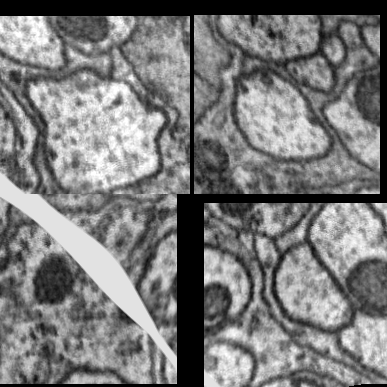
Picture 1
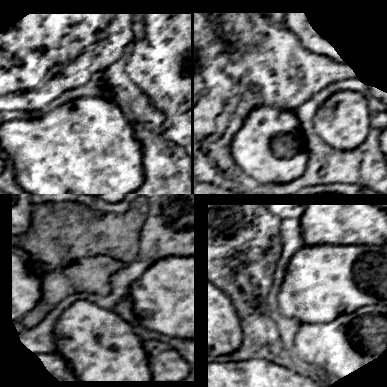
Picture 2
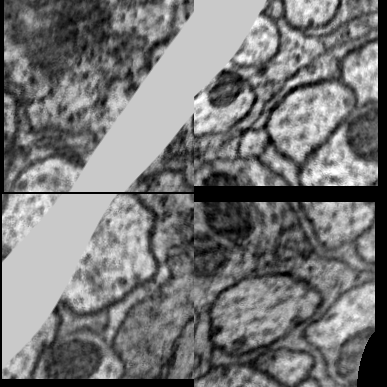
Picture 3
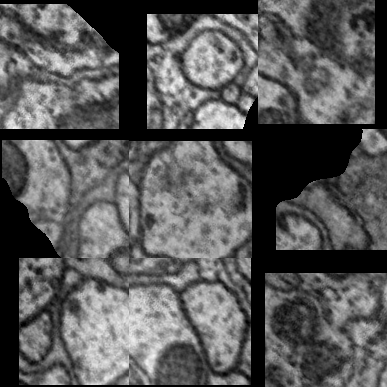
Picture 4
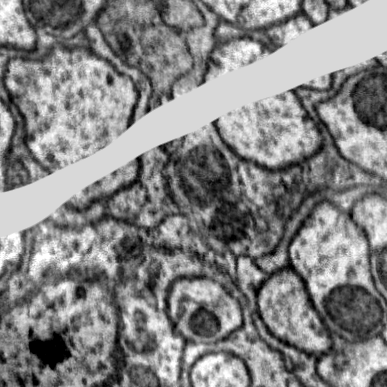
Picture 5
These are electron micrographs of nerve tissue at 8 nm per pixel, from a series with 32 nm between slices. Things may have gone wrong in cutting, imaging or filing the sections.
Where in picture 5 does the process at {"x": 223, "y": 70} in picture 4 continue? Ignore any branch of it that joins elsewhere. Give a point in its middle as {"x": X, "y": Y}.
{"x": 218, "y": 379}

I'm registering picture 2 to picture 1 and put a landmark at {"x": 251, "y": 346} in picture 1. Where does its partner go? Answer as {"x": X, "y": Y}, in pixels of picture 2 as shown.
{"x": 341, "y": 153}

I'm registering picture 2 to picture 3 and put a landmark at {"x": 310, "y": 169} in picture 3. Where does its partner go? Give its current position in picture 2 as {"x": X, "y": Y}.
{"x": 306, "y": 254}

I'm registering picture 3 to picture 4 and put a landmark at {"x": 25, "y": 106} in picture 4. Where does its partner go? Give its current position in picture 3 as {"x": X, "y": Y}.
{"x": 54, "y": 122}

